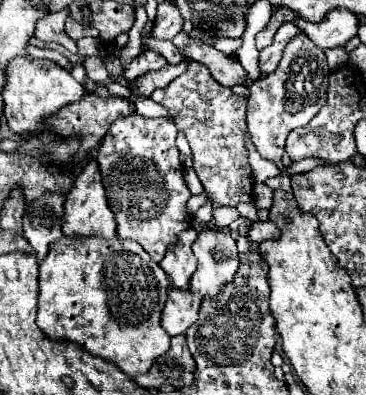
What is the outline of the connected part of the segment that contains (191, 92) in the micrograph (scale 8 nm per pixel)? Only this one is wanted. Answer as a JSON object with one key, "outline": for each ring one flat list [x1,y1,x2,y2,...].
{"outline":[[191,61,187,71,171,81,165,89,151,93,151,99,169,109,179,131,187,135,193,151,193,169,205,187,207,197,221,207,237,207,241,201,253,199,251,165,245,149,245,111,247,99,233,95,231,89,215,83,207,67]]}

